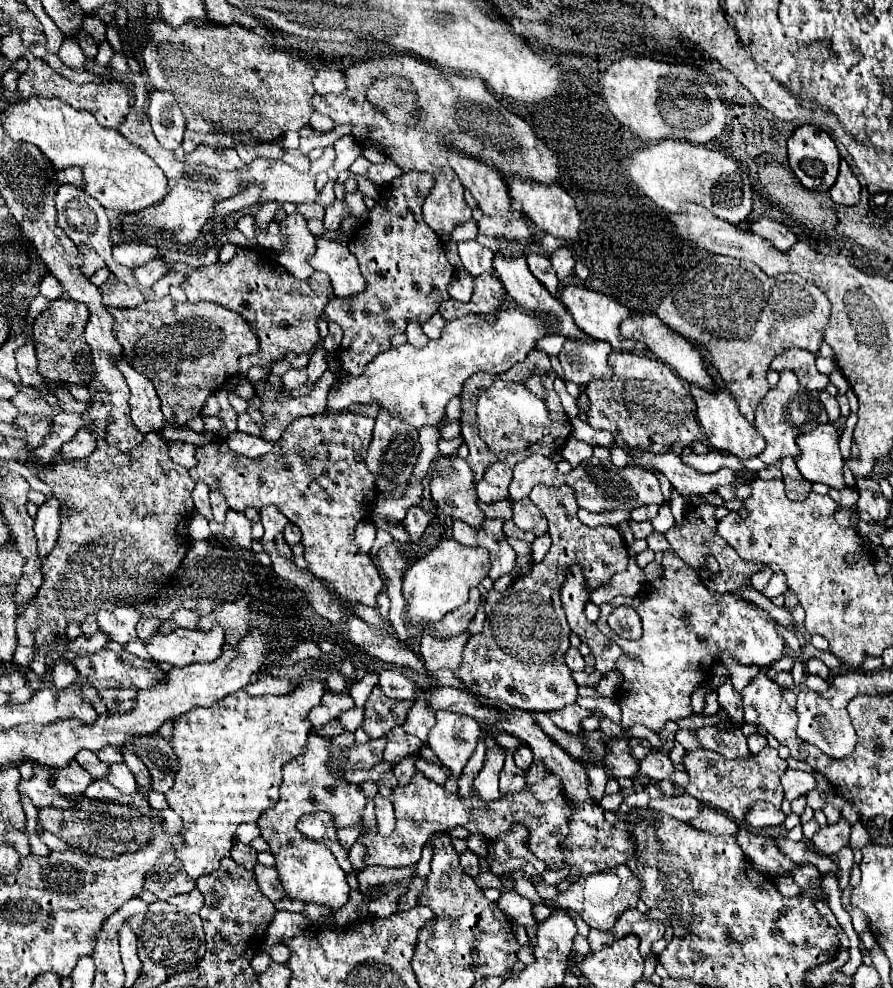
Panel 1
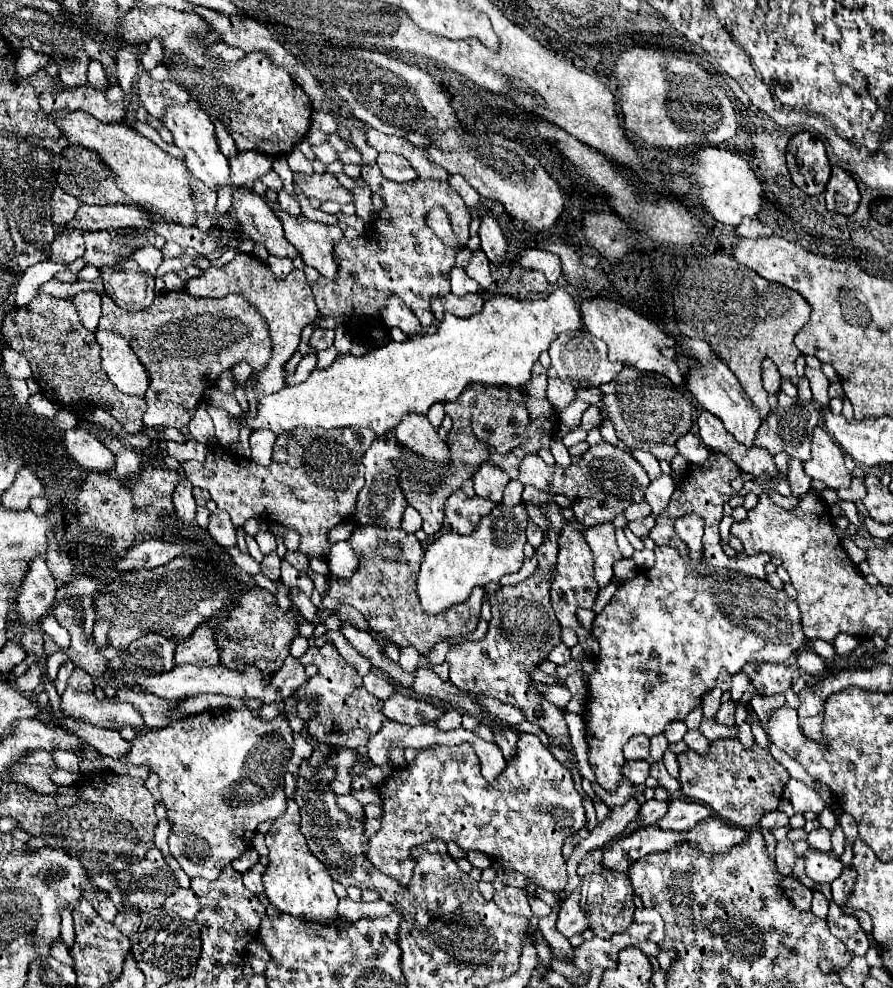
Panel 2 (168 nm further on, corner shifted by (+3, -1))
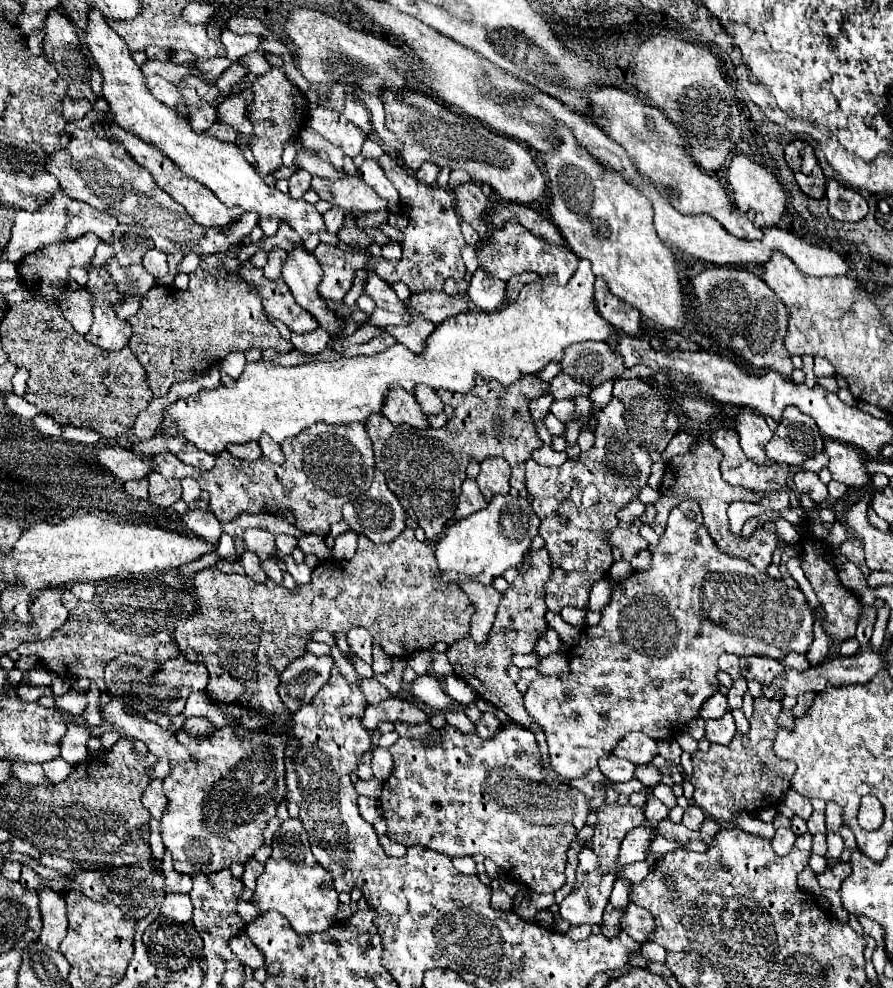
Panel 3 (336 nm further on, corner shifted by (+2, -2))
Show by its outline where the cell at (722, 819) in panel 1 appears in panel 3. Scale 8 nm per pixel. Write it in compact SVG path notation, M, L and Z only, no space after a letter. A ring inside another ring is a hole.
M690 806L686 812L684 812L684 826L690 828L690 830L700 830L702 822L704 822L704 812L698 808L698 806Z

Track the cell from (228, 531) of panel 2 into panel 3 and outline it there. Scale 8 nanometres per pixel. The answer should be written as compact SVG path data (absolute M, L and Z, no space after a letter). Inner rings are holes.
M190 506L182 516L182 522L188 526L188 530L206 540L218 540L222 534L222 524L216 520L216 516L210 510L202 510L198 506Z

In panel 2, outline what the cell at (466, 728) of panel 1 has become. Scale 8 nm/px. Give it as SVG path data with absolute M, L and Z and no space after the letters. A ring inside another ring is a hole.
M451 709L451 711L445 711L437 721L437 727L441 731L451 731L451 729L457 729L461 727L461 713L457 709Z

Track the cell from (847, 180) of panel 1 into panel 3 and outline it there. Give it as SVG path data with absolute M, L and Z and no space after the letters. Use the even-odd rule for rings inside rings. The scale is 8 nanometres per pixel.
M836 180L828 182L826 196L830 200L828 212L834 220L844 222L858 222L868 214L868 202L848 186L842 186Z

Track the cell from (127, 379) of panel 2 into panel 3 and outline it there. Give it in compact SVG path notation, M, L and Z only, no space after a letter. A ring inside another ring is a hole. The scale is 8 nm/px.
M88 268L86 288L90 292L92 314L94 314L92 328L84 336L86 342L92 342L94 346L100 346L110 352L122 350L124 346L128 346L132 328L128 320L120 320L114 312L114 304L124 302L114 286L114 280L104 268Z

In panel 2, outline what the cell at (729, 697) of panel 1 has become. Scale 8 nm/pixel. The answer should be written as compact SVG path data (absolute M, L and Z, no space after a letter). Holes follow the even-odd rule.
M729 691L723 693L723 697L721 697L721 707L719 707L719 711L717 711L715 717L717 717L719 723L723 723L723 725L727 725L727 727L733 727L733 725L735 725L735 703L733 703Z

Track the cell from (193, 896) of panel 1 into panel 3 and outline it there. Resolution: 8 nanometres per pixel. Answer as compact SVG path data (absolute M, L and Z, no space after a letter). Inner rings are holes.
M168 894L166 904L162 906L162 914L176 920L176 922L190 922L192 918L192 904L188 894Z

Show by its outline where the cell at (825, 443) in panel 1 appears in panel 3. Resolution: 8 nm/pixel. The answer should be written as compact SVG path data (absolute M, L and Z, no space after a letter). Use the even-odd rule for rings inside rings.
M826 440L824 450L830 456L828 468L836 482L842 482L850 488L870 486L870 474L864 466L864 458L858 448L852 448L834 440Z

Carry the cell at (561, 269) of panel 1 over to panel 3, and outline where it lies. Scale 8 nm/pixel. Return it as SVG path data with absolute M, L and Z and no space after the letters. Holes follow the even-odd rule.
M508 220L502 228L494 230L488 238L480 240L476 244L476 256L478 256L478 264L488 274L492 274L494 278L500 278L504 282L508 282L514 274L522 274L522 272L530 270L540 276L556 272L558 282L566 284L580 262L566 246L558 246L548 240L542 240L540 236L534 236L530 230L522 228L522 224L518 224L516 220Z

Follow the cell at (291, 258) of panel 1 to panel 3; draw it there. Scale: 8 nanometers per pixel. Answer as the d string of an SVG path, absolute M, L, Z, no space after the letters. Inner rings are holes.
M296 170L292 176L290 176L290 196L296 196L296 198L302 198L304 192L310 188L310 180L312 180L312 174L306 172L306 170Z

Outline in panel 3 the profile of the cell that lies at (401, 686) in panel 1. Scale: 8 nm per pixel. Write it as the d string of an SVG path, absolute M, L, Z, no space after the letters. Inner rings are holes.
M376 678L362 680L360 682L360 690L362 690L362 694L364 694L368 704L378 704L378 702L382 702L382 700L386 700L390 696L388 690Z

